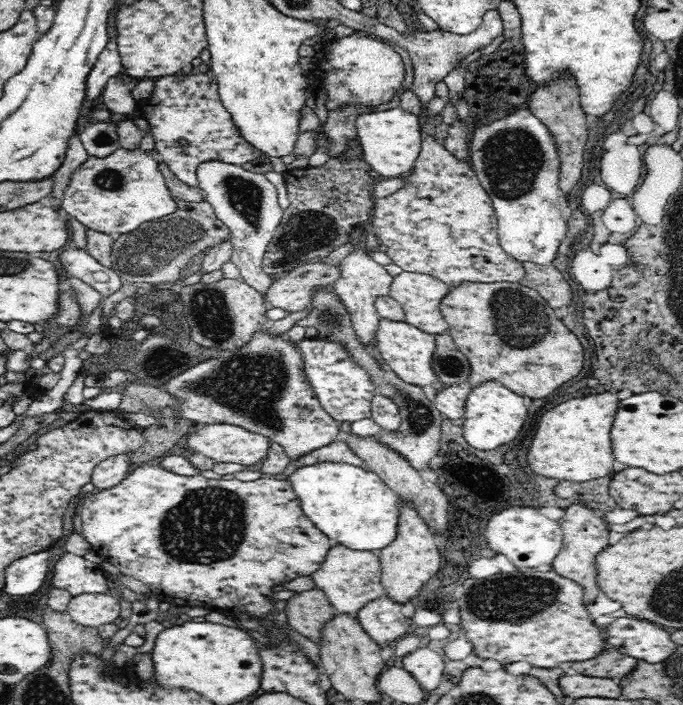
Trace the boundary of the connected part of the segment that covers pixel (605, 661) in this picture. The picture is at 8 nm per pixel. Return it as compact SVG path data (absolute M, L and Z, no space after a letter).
M608 648L602 654L598 654L592 660L584 662L570 662L570 674L586 674L586 676L598 676L598 678L622 678L630 674L636 666L636 660L630 656L620 654L616 648Z

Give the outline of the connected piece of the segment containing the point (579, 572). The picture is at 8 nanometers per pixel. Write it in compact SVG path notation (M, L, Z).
M580 503L569 506L559 523L563 532L563 545L551 565L560 576L578 583L584 589L584 604L590 604L601 593L596 578L595 558L600 550L604 550L604 546L608 546L608 530L606 528L610 525L596 507Z

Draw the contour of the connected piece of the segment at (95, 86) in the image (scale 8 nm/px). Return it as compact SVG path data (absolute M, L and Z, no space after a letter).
M109 38L106 48L100 53L91 73L88 74L86 99L96 100L101 95L108 79L116 76L122 68L116 39Z

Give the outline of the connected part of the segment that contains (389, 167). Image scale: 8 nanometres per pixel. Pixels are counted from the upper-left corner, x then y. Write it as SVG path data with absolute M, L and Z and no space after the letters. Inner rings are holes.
M400 106L384 111L372 111L360 114L356 118L359 144L363 151L363 160L384 178L392 179L409 174L420 157L423 132L419 115L403 110Z

